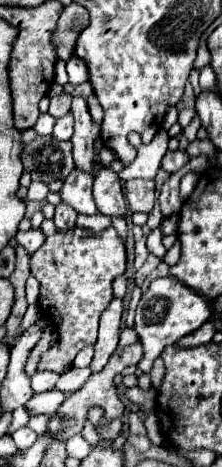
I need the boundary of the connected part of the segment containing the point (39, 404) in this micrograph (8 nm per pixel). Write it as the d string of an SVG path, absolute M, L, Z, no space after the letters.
M50 389L50 391L46 391L46 393L34 395L34 397L28 401L26 409L30 411L30 415L40 415L40 413L50 415L50 413L56 413L58 407L60 407L66 399L68 399L68 393L62 393L62 391L58 391L58 389Z

